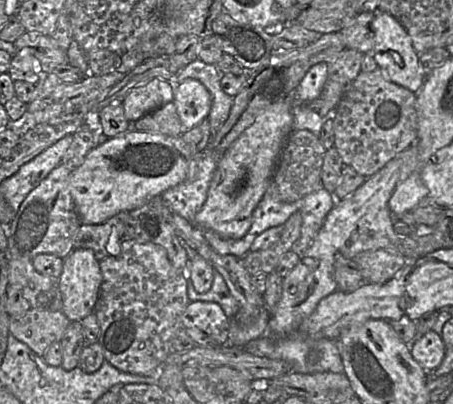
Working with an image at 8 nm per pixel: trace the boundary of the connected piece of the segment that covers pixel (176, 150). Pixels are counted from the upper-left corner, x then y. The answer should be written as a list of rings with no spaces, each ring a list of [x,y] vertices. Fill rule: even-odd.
[[[131,127],[126,132],[120,135],[108,138],[105,142],[92,148],[85,156],[85,159],[82,162],[82,164],[71,170],[70,173],[69,191],[74,202],[76,213],[80,219],[80,223],[101,224],[107,221],[110,217],[116,216],[120,212],[135,209],[137,207],[144,205],[154,197],[160,197],[160,194],[163,193],[165,190],[183,182],[186,179],[189,162],[192,157],[193,157],[192,151],[190,150],[189,146],[186,144],[186,142],[182,139],[181,136],[168,136],[160,133],[137,131]]]

